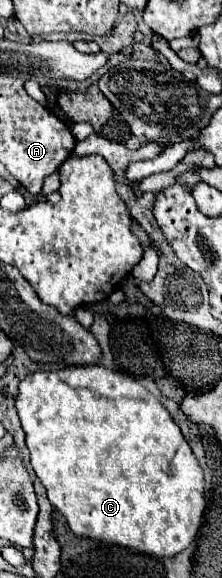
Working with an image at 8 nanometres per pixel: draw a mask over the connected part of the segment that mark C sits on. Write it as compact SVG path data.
M100 363L72 365L66 367L66 370L58 370L58 372L34 372L20 382L20 390L16 396L16 408L18 408L22 428L26 432L26 446L30 450L30 464L32 464L36 476L40 478L42 486L46 488L46 496L48 496L50 504L66 518L70 530L76 536L104 540L104 542L126 546L126 548L132 548L132 550L144 552L144 554L164 556L164 558L180 554L198 536L198 530L204 522L204 508L206 508L204 472L202 472L192 448L188 446L186 438L182 436L178 424L172 420L172 416L162 406L162 402L156 396L152 396L140 382L132 380L130 376L108 370L108 368L100 366Z

